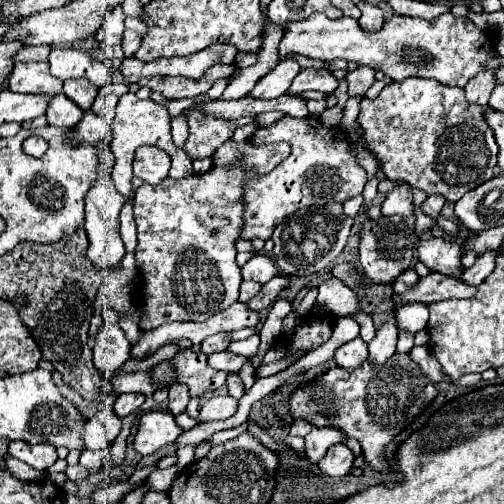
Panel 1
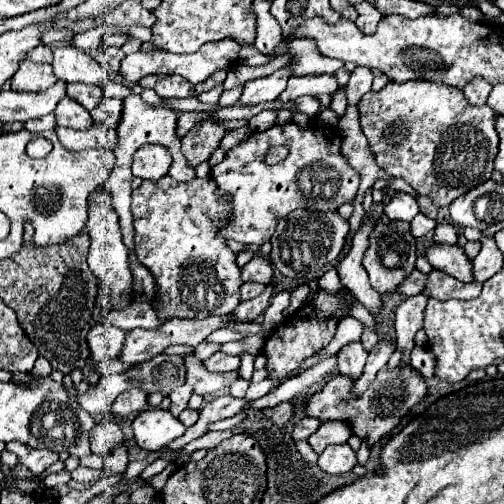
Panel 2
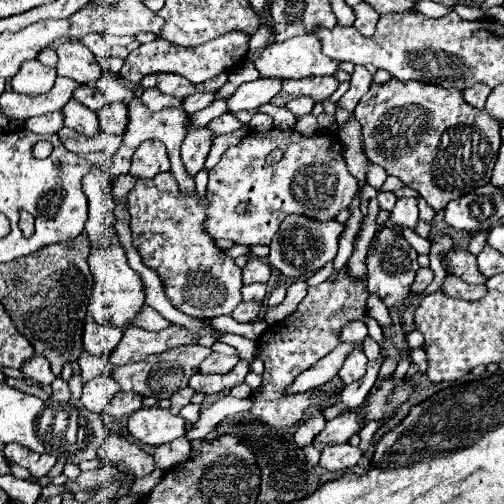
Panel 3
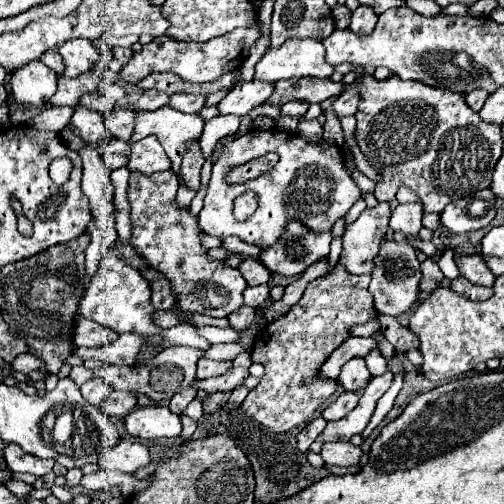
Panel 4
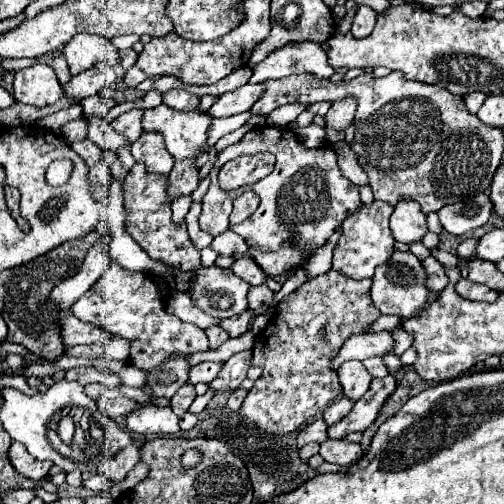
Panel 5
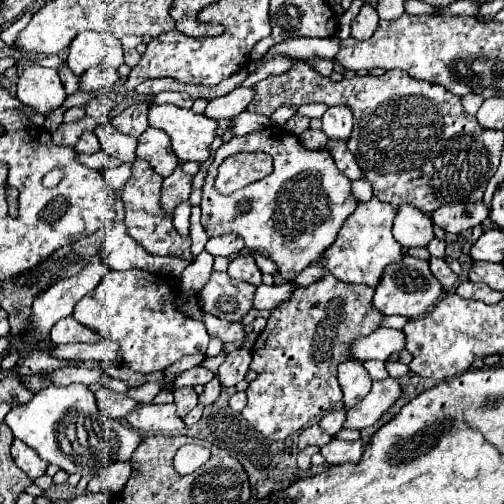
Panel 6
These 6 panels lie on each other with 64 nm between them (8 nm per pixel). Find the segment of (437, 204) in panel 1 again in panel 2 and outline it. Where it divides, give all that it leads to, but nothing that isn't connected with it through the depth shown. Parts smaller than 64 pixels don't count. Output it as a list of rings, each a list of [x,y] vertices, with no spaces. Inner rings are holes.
[[[420,194],[417,195],[416,200],[419,204],[420,211],[429,218],[435,220],[439,211],[439,207],[434,205],[428,197],[422,196]]]

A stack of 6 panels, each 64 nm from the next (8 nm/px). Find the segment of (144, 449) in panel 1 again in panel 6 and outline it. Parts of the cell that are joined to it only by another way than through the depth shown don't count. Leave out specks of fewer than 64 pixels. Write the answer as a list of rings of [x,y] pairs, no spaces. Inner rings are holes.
[[[142,404],[134,412],[130,412],[126,420],[130,422],[130,426],[144,432],[174,434],[184,430],[184,422],[176,414],[174,404]]]

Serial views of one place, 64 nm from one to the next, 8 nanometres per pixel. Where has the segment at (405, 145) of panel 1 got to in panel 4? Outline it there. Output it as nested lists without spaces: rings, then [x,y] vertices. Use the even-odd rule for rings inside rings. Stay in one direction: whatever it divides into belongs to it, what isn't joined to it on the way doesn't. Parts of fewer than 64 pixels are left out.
[[[364,76],[362,82],[356,86],[360,86],[356,142],[366,160],[382,172],[382,182],[376,184],[374,190],[378,202],[388,202],[390,208],[396,208],[396,192],[398,186],[404,184],[420,196],[426,212],[440,214],[448,202],[464,196],[474,196],[478,190],[490,186],[494,166],[502,154],[500,126],[480,120],[480,114],[472,112],[472,108],[468,108],[468,104],[464,102],[464,94],[400,80],[398,76],[390,76],[386,80],[374,80],[372,76]]]

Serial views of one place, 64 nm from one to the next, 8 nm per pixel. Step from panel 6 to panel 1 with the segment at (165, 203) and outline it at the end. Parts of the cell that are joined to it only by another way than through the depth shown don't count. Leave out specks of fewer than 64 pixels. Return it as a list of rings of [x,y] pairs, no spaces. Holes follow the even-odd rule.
[[[196,108],[184,110],[184,116],[190,126],[190,138],[184,144],[184,152],[192,160],[212,156],[214,150],[220,148],[226,140],[230,140],[236,130],[234,120],[216,118],[212,114],[204,114]]]

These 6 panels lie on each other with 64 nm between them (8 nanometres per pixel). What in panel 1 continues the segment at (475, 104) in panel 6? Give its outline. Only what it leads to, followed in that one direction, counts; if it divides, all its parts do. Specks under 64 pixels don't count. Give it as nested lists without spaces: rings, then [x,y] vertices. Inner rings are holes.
[[[488,60],[488,68],[484,68],[484,72],[476,74],[466,86],[466,100],[470,104],[478,104],[478,106],[486,106],[488,98],[496,86],[496,68],[500,66],[500,60]]]

